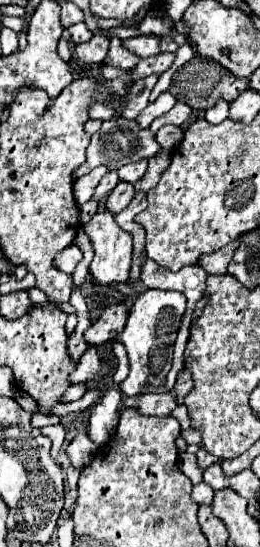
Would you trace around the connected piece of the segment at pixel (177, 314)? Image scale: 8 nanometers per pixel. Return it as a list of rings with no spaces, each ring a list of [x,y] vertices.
[[[145,289],[135,297],[135,303],[129,311],[127,325],[121,335],[117,335],[117,341],[121,341],[127,347],[129,355],[129,377],[119,385],[121,393],[125,397],[139,395],[145,383],[151,385],[163,385],[165,375],[171,369],[173,361],[173,345],[177,339],[177,331],[181,325],[181,317],[185,313],[185,295],[177,291],[161,291],[161,289]]]

